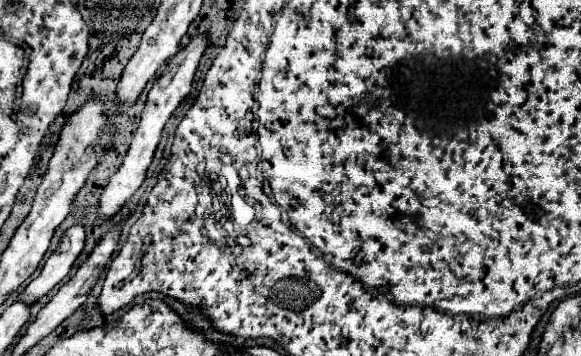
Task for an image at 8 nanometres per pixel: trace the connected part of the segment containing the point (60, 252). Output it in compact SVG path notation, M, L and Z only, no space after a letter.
M75 225L69 231L65 231L63 239L47 259L39 277L25 287L25 291L19 295L19 301L31 305L37 303L43 295L47 295L59 281L63 281L69 275L71 265L79 257L83 245L85 245L85 231L81 225Z

